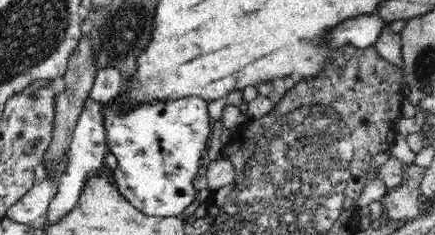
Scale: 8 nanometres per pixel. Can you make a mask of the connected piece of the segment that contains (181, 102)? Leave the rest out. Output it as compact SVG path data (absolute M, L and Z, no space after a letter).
M199 97L151 102L142 108L137 107L127 116L115 101L109 103L105 127L108 151L118 160L113 169L114 184L117 184L116 187L122 196L143 214L155 217L183 217L183 210L195 200L198 190L193 187L193 178L197 176L199 167L205 163L212 133L213 120L207 110L208 103Z

